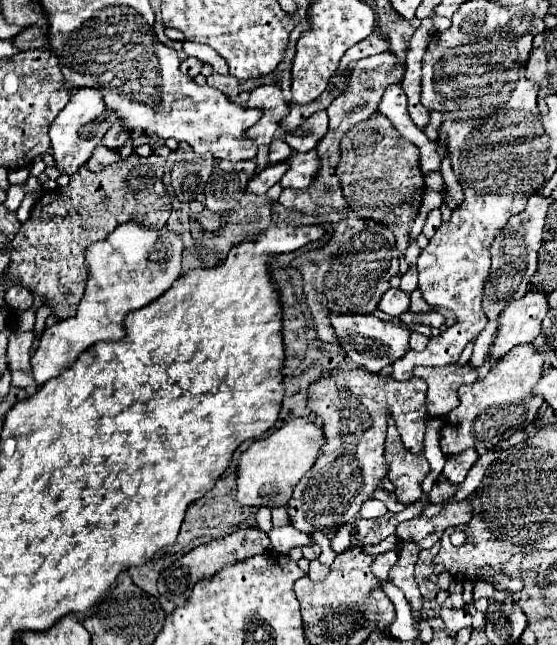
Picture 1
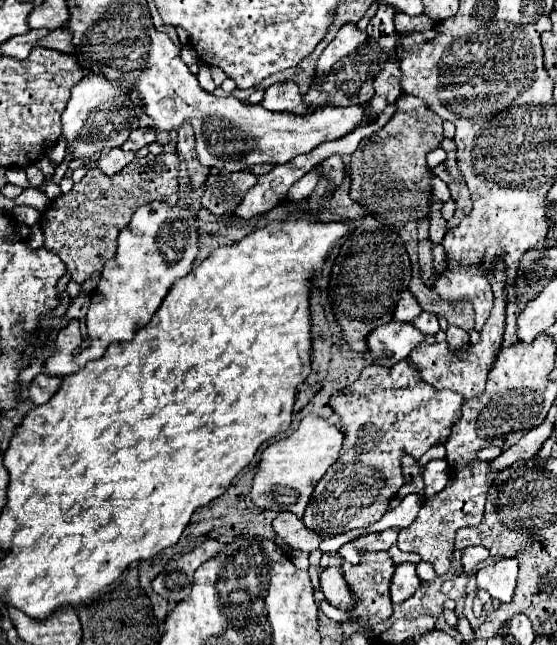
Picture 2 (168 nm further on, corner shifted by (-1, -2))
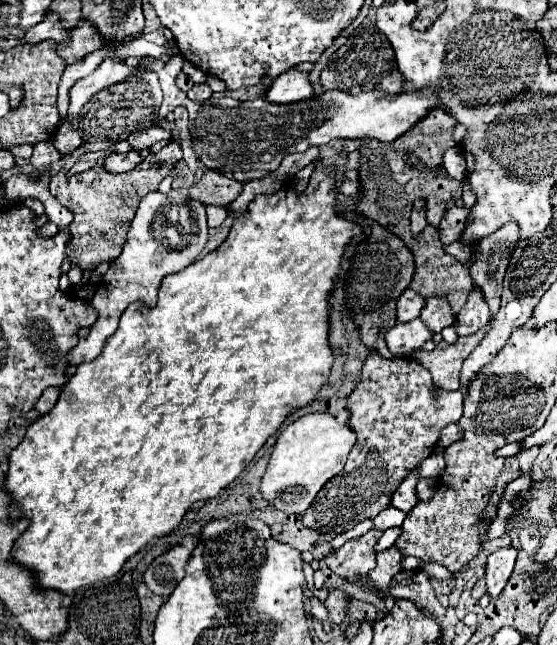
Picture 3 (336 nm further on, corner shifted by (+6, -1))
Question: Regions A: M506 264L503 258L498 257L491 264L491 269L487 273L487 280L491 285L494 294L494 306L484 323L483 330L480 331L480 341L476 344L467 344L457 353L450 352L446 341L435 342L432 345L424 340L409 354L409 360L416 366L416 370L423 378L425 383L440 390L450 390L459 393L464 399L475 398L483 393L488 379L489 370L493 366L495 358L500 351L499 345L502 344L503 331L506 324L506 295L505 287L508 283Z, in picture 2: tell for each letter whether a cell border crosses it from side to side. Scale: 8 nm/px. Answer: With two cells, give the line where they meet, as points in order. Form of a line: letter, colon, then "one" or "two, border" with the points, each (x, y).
A: one

